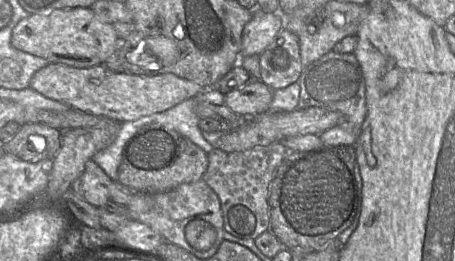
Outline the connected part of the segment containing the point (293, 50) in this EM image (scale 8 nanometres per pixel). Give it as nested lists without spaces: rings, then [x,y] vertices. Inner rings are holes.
[[[282,29],[259,55],[260,80],[273,91],[299,80],[303,66],[298,37]]]

